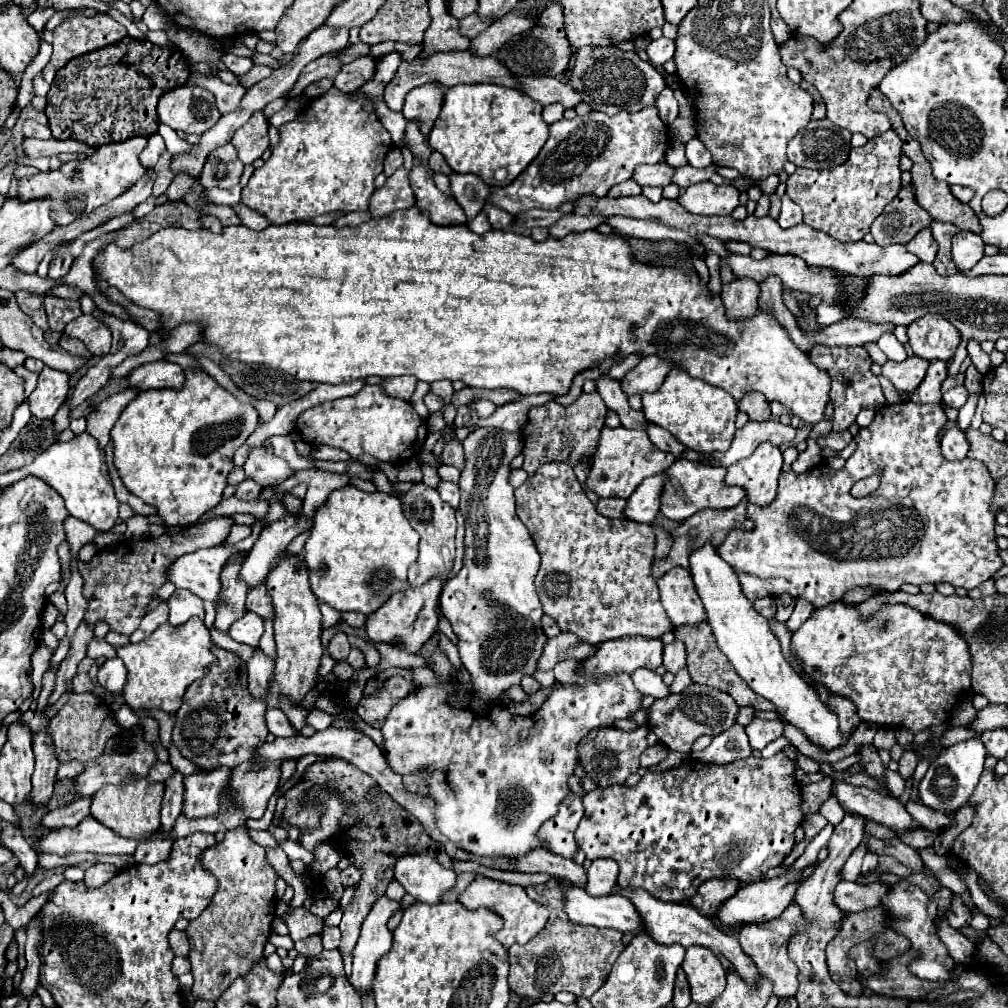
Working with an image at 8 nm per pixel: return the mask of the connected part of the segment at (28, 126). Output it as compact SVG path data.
M26 120L22 130L24 130L24 136L30 136L30 138L42 138L42 140L48 140L48 138L52 136L52 134L50 134L50 128L38 124L36 120Z

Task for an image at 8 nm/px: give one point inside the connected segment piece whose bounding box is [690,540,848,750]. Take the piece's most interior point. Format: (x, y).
(743, 635)

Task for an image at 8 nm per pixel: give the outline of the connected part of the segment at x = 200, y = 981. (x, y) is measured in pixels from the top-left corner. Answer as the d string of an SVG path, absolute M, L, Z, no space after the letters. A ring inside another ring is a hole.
M246 826L228 830L222 842L200 854L200 864L216 878L218 890L208 908L198 918L190 920L186 928L190 942L188 960L194 976L190 994L194 1000L216 1002L236 976L250 970L252 960L262 958L262 948L270 936L274 920L274 882L278 874L268 864L264 848L250 840Z

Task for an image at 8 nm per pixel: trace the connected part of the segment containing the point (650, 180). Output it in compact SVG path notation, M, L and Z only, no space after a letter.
M658 162L652 166L638 166L636 174L632 176L640 186L668 186L674 176L674 168L666 162Z

